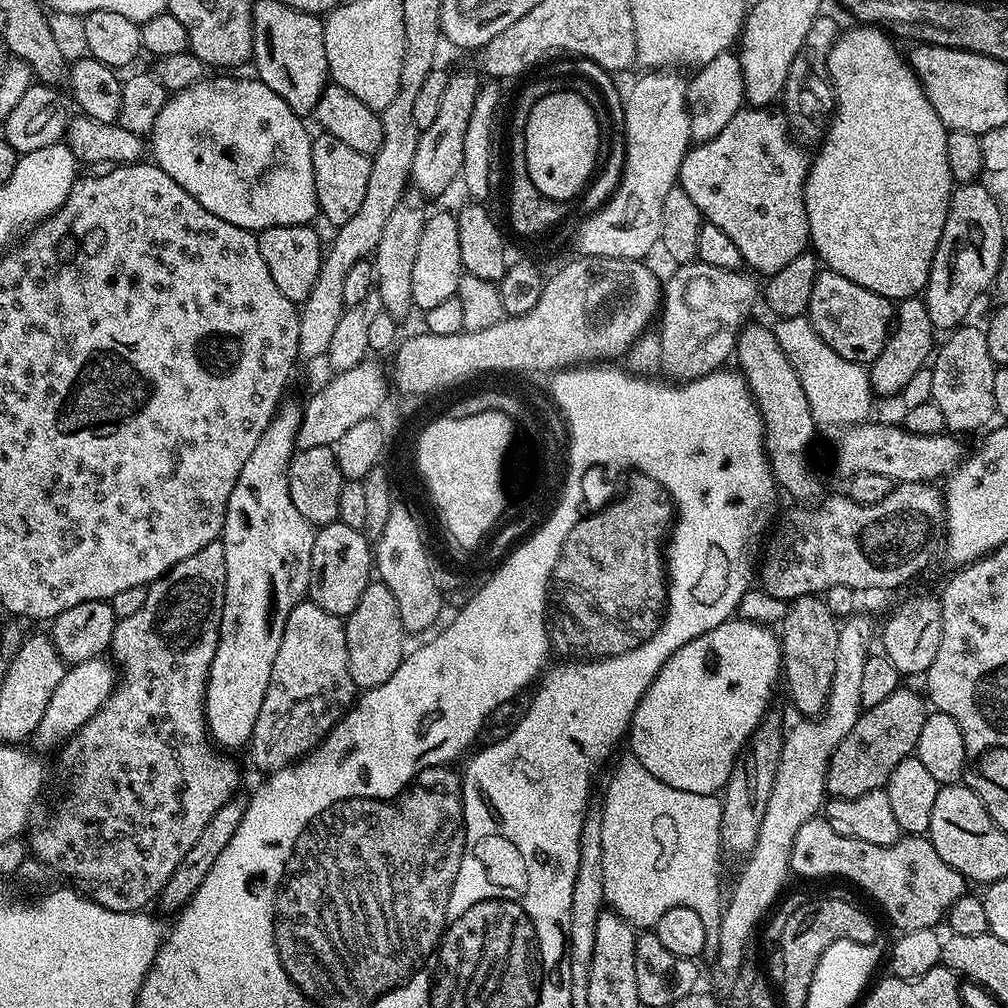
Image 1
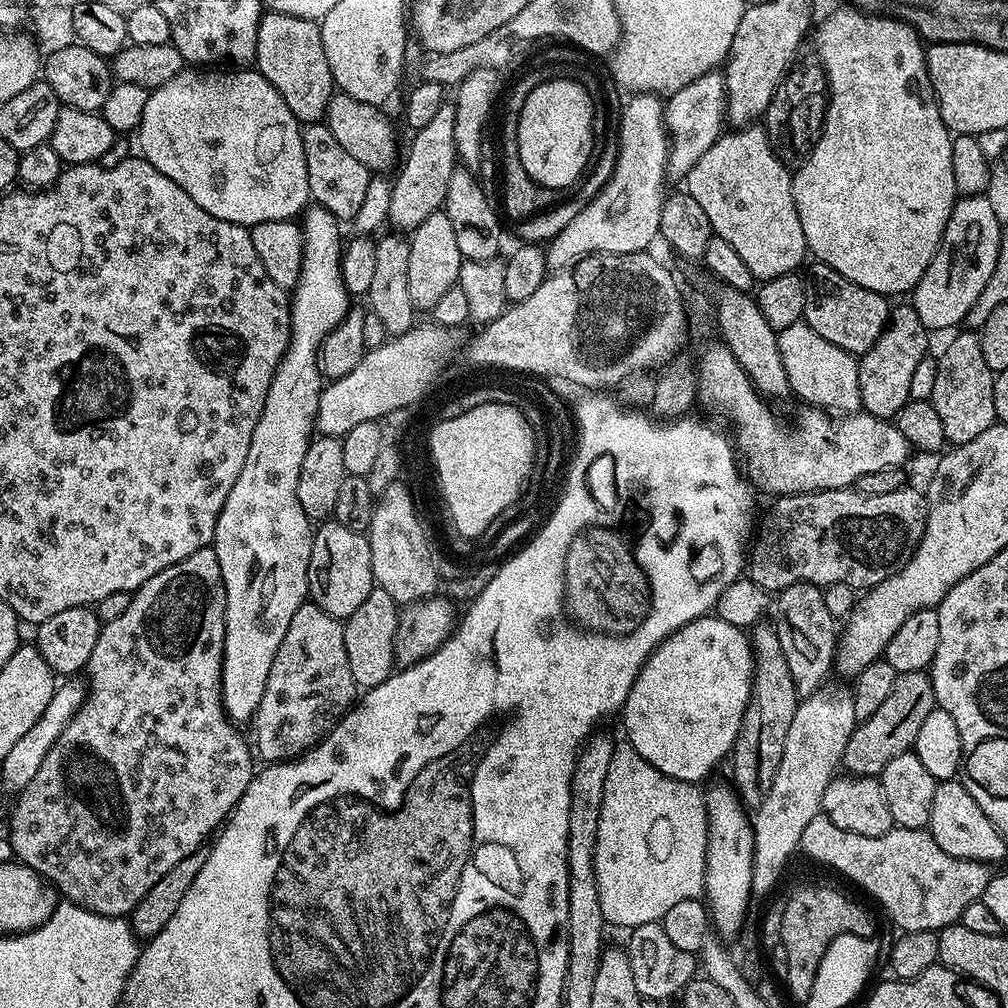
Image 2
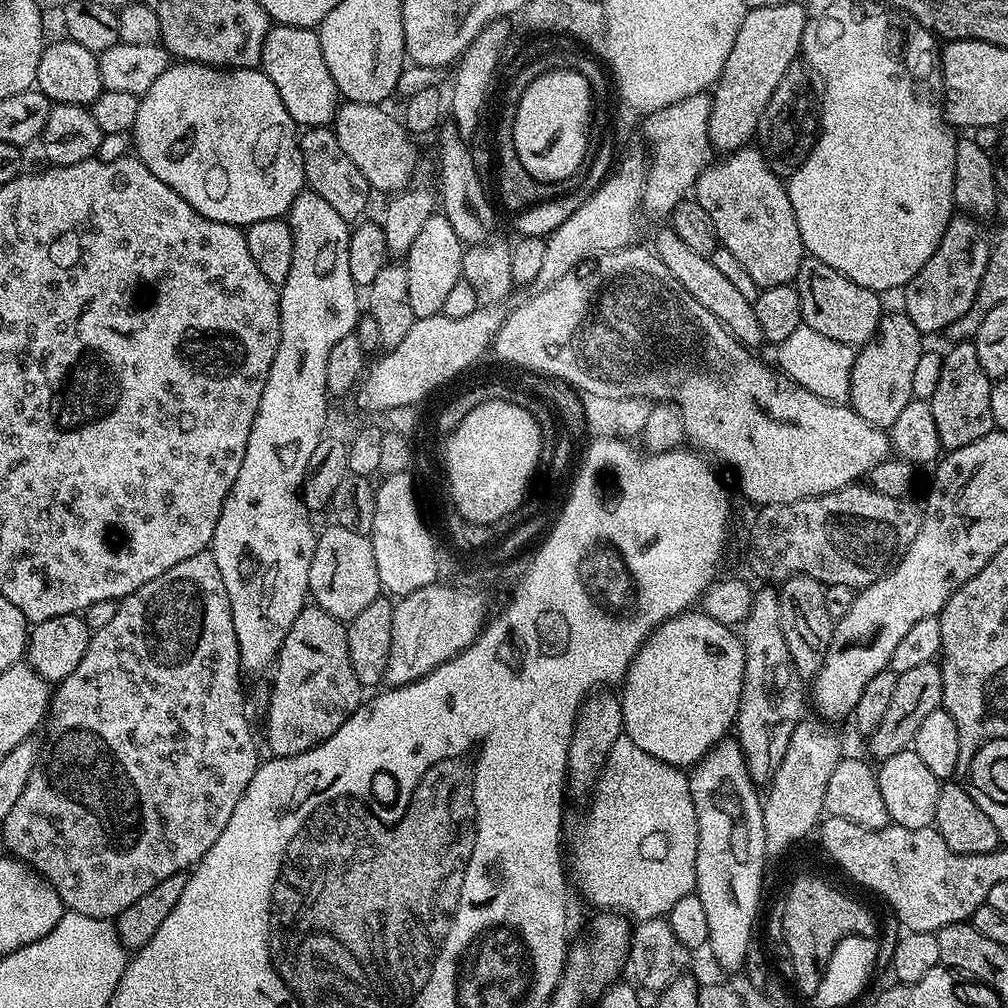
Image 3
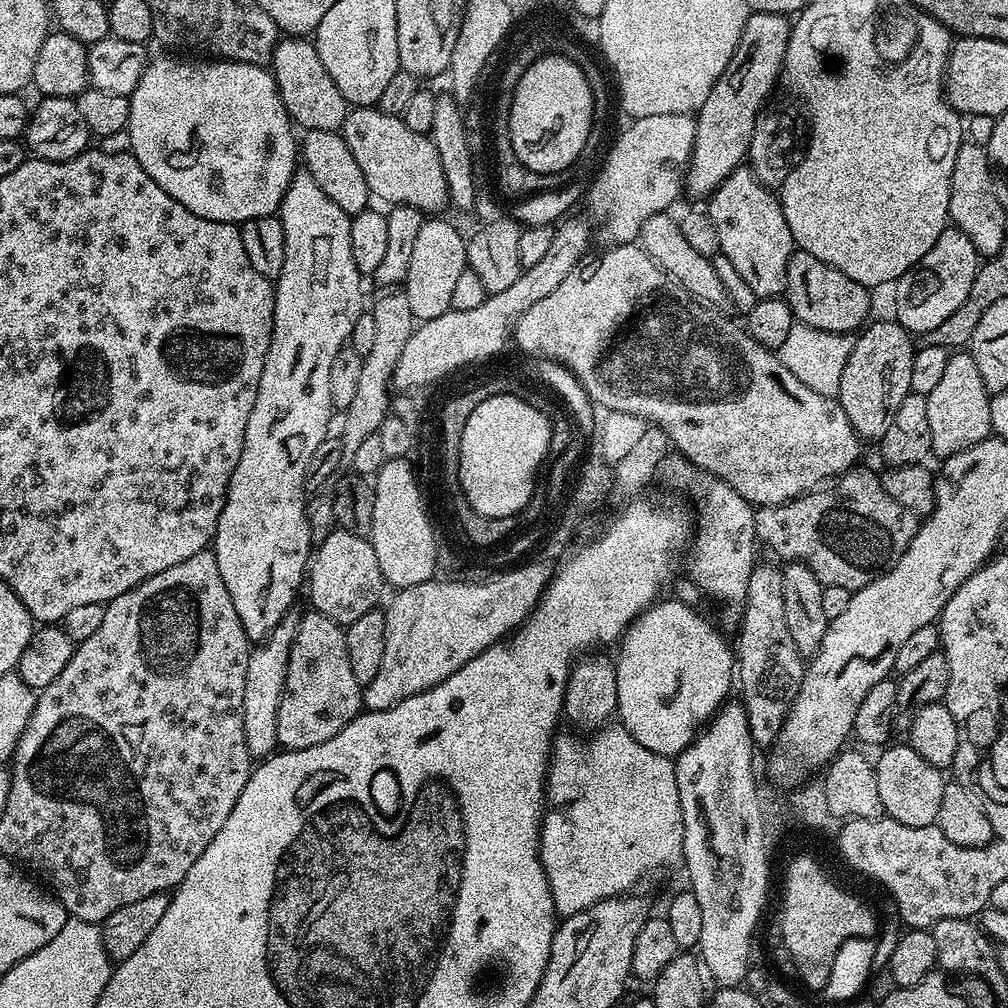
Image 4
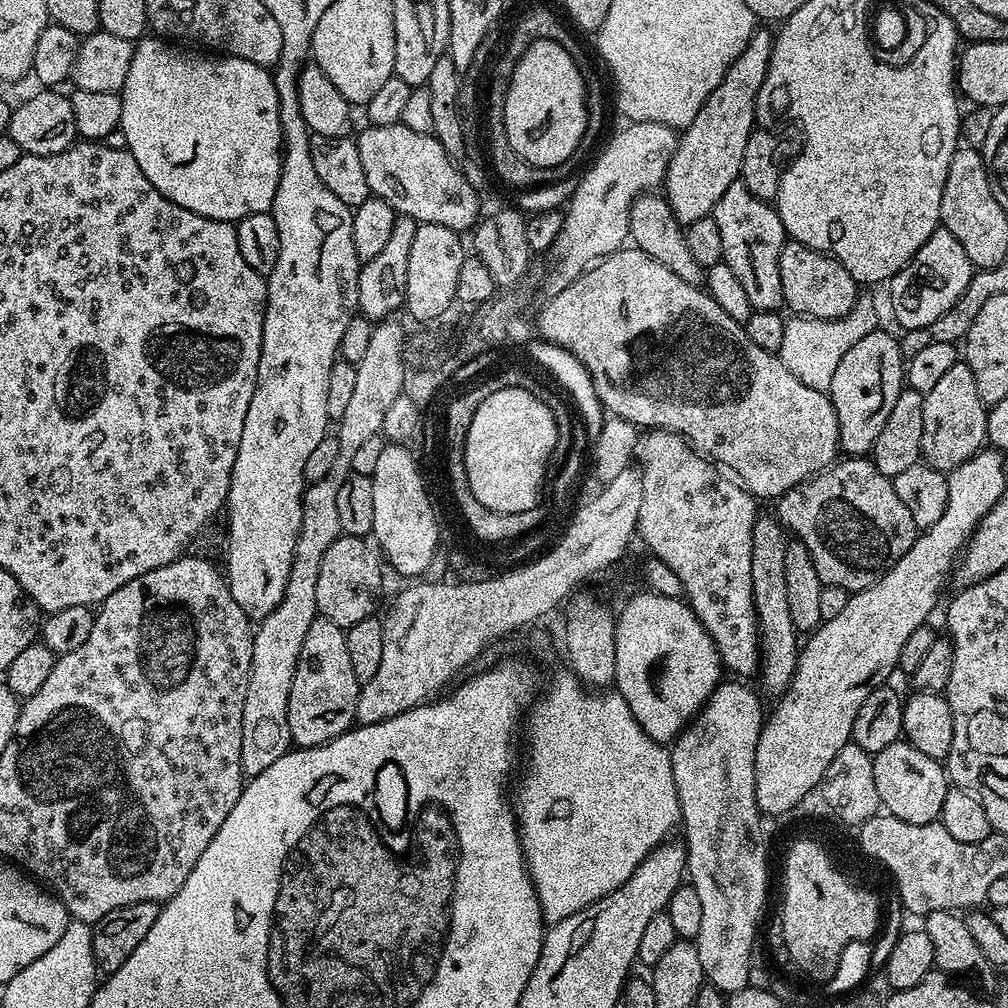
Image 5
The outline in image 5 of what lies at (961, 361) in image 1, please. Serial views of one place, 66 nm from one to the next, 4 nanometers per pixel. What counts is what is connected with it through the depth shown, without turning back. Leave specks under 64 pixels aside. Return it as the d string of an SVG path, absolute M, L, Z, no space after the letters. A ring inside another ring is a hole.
M958 362L930 391L924 393L922 406L922 450L923 463L929 464L945 474L954 471L976 452L985 447L988 439L988 408L978 398L978 385L970 366Z

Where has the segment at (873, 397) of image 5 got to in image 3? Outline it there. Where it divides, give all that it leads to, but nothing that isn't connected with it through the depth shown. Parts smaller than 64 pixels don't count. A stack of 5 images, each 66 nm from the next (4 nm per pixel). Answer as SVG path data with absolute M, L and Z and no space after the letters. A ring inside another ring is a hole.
M903 310L881 315L880 324L867 344L857 351L856 361L850 374L850 394L847 403L866 422L876 428L889 429L898 414L914 398L914 374L918 370L920 355L926 351L925 337L910 322Z

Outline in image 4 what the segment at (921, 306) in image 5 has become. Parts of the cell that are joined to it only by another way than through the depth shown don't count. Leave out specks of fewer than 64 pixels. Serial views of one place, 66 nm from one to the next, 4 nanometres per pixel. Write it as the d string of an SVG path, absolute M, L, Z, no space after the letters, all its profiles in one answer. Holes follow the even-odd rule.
M955 226L944 228L942 234L938 234L938 242L934 242L923 258L896 281L896 323L913 334L942 326L942 322L946 322L946 318L950 318L950 314L954 314L954 310L966 302L977 267L978 254L974 250L974 242L970 242L970 238L966 238L966 234L962 234L962 230Z

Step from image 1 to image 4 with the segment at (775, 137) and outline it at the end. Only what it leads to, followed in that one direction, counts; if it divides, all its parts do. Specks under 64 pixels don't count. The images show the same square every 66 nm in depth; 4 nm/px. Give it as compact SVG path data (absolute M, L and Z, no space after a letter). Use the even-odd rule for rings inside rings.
M735 168L706 200L708 217L718 229L719 255L730 258L746 286L761 300L783 297L786 270L794 251L790 226L782 214L780 197L773 189L762 186L751 168Z

